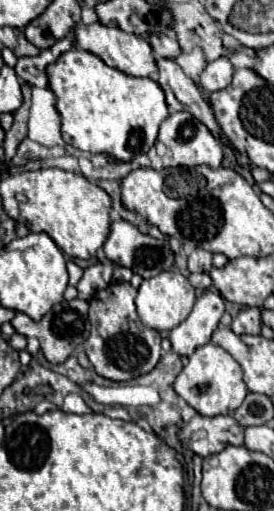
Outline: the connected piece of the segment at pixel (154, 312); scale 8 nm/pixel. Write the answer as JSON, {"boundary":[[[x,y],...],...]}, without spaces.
{"boundary":[[[163,271],[151,279],[145,279],[139,287],[135,305],[137,305],[137,313],[143,321],[143,325],[153,327],[157,331],[163,329],[173,329],[175,325],[179,325],[181,321],[187,319],[187,313],[191,313],[195,303],[195,289],[191,287],[191,283],[187,281],[187,277],[183,277],[181,273],[175,271]]]}

